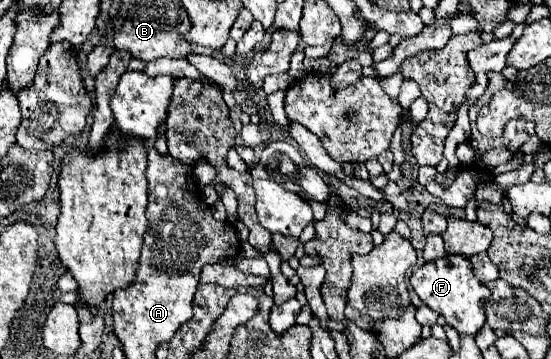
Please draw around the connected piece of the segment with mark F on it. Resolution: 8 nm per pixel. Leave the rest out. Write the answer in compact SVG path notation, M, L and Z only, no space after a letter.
M445 256L435 262L423 264L413 276L411 286L431 310L447 320L459 334L475 336L485 324L485 302L489 300L489 288L473 276L473 268L465 256Z

